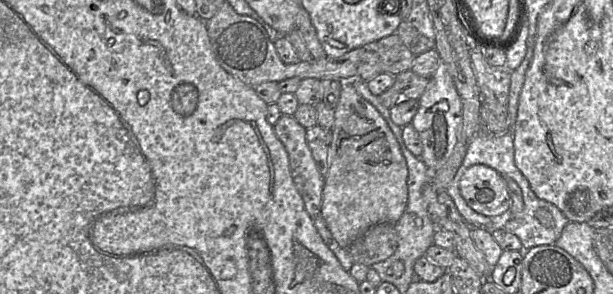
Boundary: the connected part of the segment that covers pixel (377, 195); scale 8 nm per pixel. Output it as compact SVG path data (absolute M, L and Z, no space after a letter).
M341 81L331 134L330 163L325 176L320 215L338 245L347 249L370 227L380 223L395 224L398 221L408 201L408 168L398 141L386 120L356 92L351 81Z

